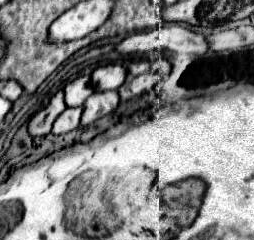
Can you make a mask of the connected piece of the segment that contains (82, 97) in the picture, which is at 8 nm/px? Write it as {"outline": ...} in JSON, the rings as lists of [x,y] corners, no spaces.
{"outline":[[[81,76],[65,86],[65,104],[67,106],[83,106],[85,100],[93,94],[93,86],[89,76]]]}

